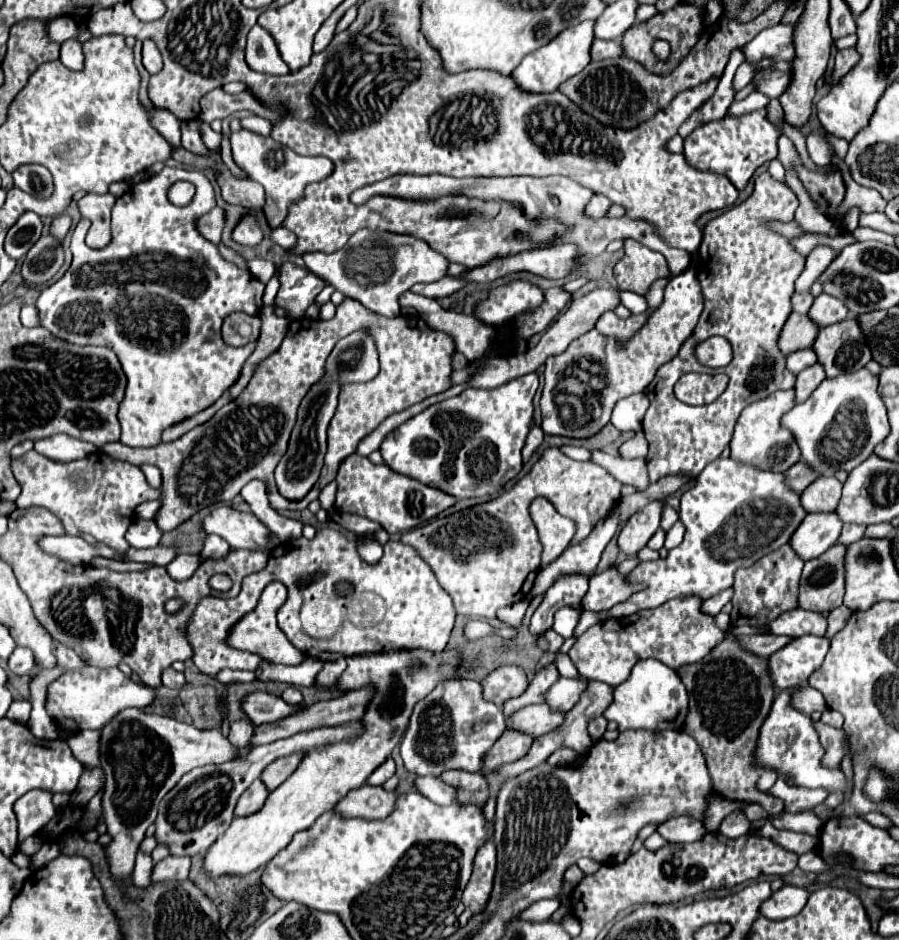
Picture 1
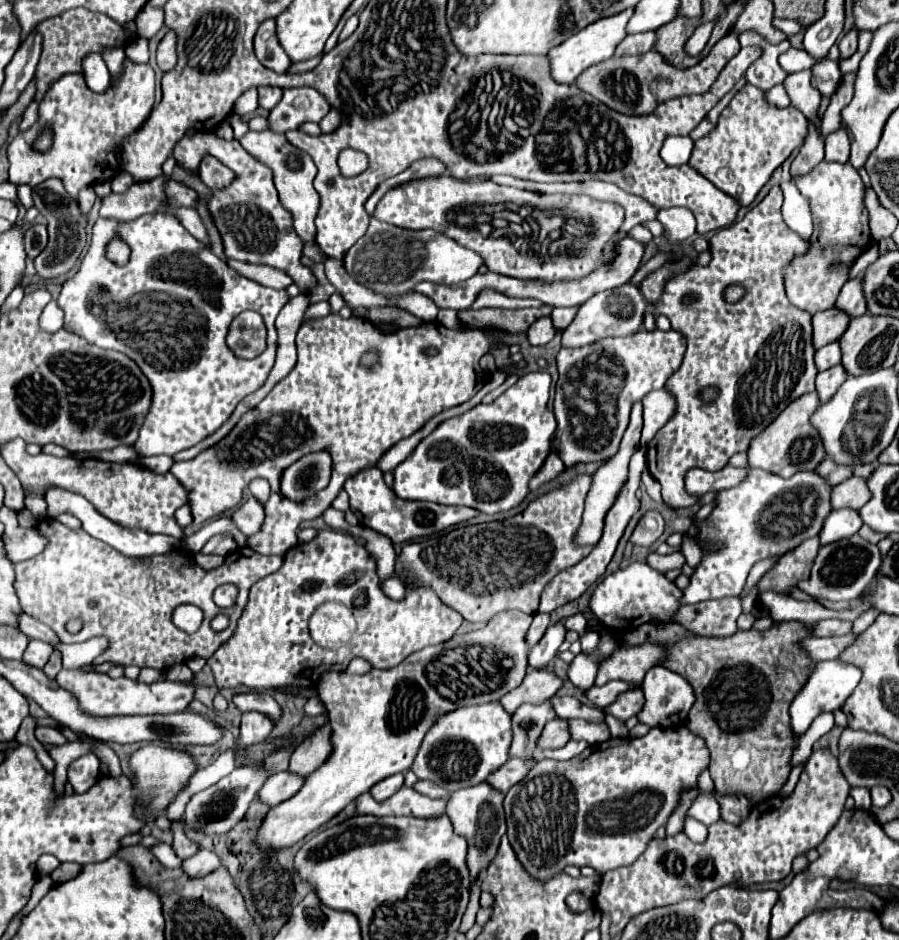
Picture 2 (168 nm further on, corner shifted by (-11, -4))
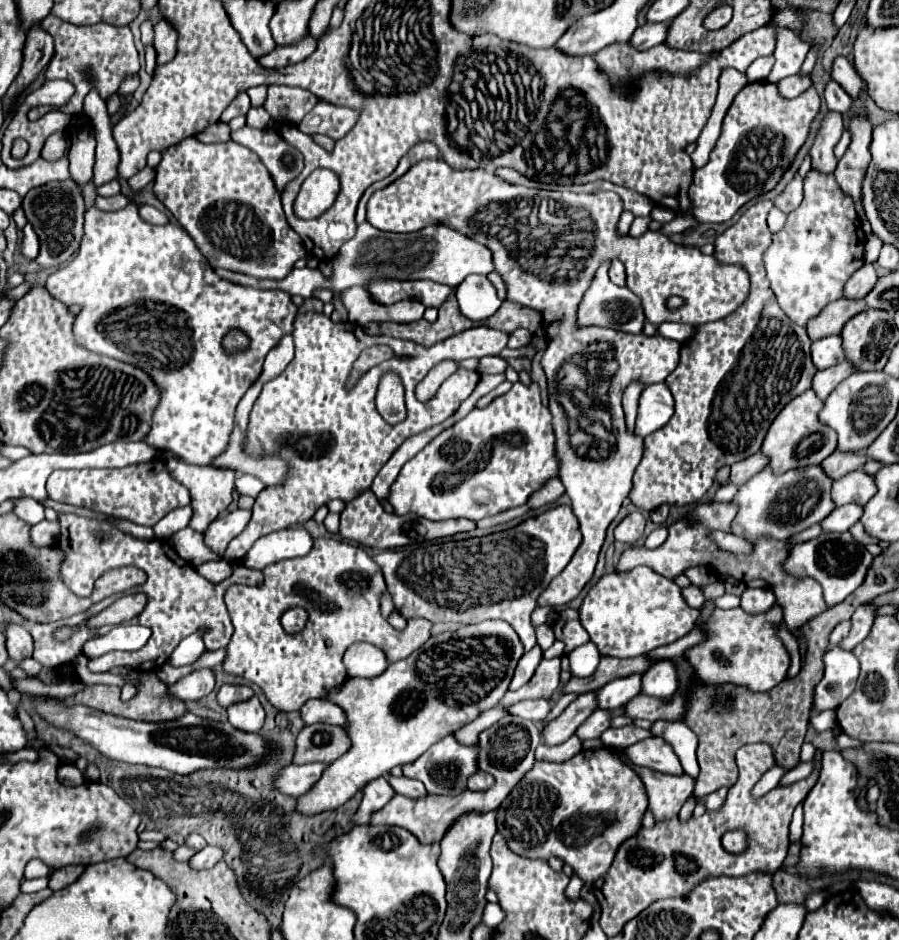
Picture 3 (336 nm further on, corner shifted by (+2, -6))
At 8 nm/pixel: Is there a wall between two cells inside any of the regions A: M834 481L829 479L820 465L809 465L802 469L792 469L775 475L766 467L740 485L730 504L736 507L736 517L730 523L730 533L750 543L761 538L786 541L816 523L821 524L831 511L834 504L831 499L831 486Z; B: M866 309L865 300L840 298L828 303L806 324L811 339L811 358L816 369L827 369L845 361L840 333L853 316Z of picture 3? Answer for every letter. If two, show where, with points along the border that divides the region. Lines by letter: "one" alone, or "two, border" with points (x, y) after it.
A: one
B: two, border (839, 335), (830, 334), (812, 342)

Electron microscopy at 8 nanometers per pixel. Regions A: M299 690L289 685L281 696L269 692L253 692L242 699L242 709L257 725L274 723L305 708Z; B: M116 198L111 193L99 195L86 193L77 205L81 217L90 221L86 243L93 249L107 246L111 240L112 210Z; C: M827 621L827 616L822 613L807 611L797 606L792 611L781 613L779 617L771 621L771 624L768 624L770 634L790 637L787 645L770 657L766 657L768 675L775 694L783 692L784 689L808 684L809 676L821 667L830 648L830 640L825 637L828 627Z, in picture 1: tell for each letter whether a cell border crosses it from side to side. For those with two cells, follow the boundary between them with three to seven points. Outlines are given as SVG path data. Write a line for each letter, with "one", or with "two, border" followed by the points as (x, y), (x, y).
A: two, border (279, 696), (288, 703), (301, 703)
B: one
C: two, border (824, 636), (806, 634), (790, 638)

